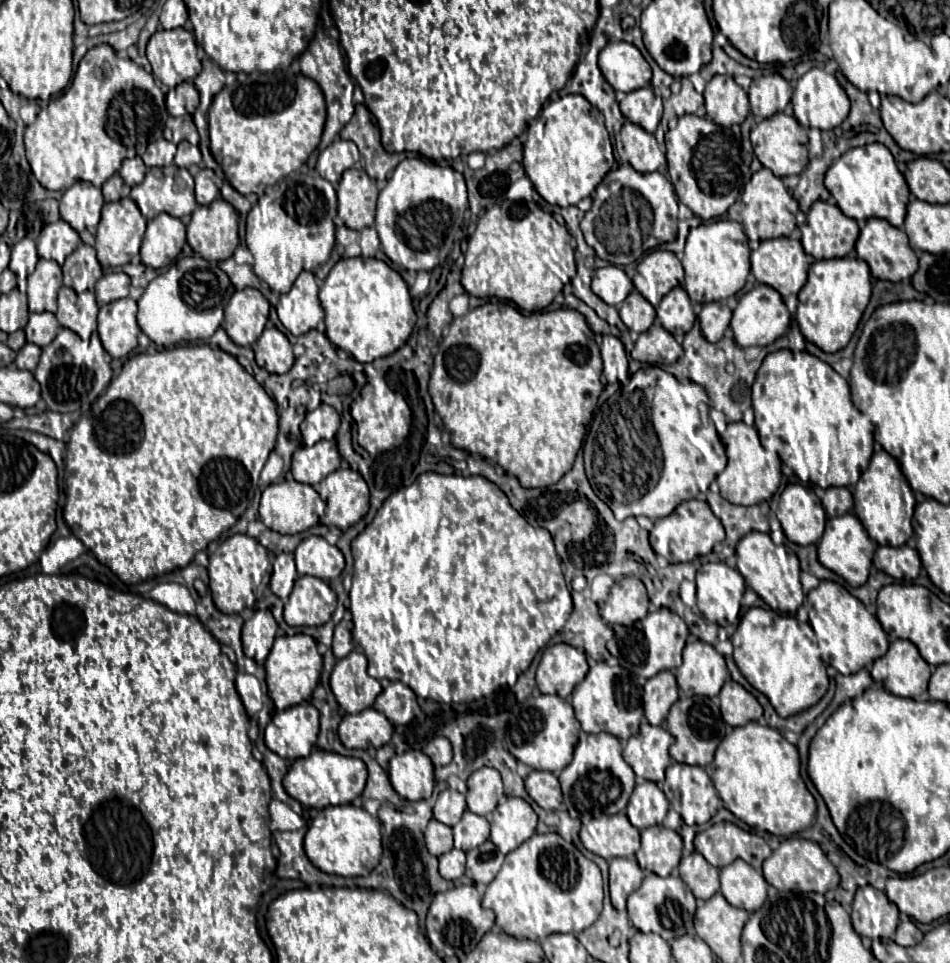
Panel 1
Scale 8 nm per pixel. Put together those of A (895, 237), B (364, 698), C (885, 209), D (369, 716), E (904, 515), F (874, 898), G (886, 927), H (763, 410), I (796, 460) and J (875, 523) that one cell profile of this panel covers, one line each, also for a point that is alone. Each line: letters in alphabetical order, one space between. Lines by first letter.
A
B
C
D
E J
F G
H I

